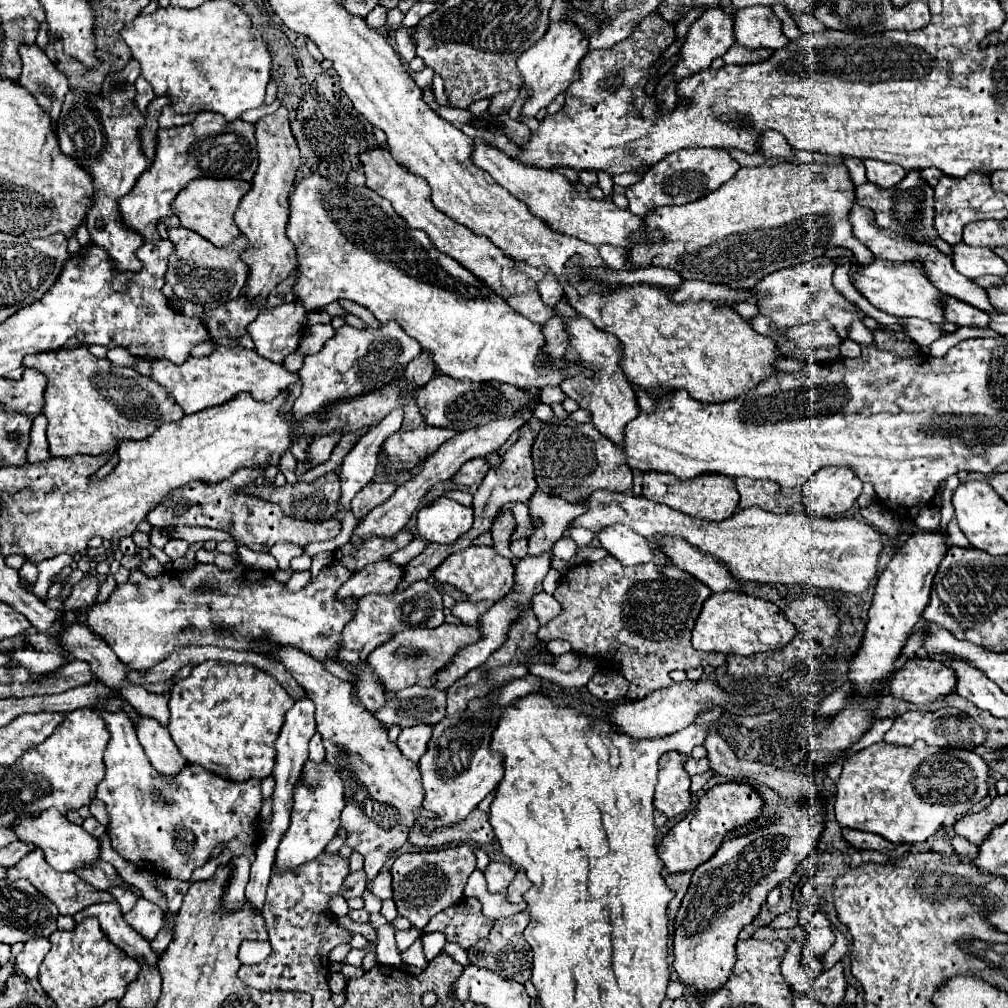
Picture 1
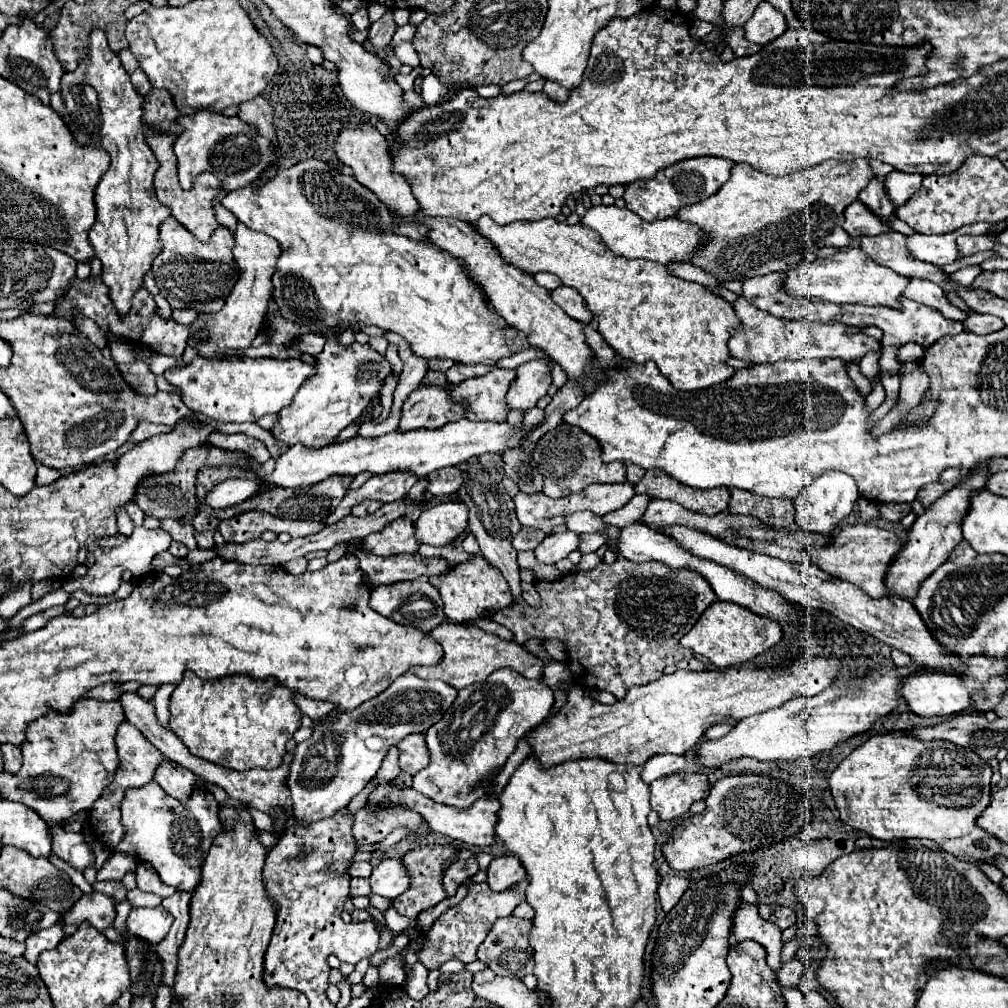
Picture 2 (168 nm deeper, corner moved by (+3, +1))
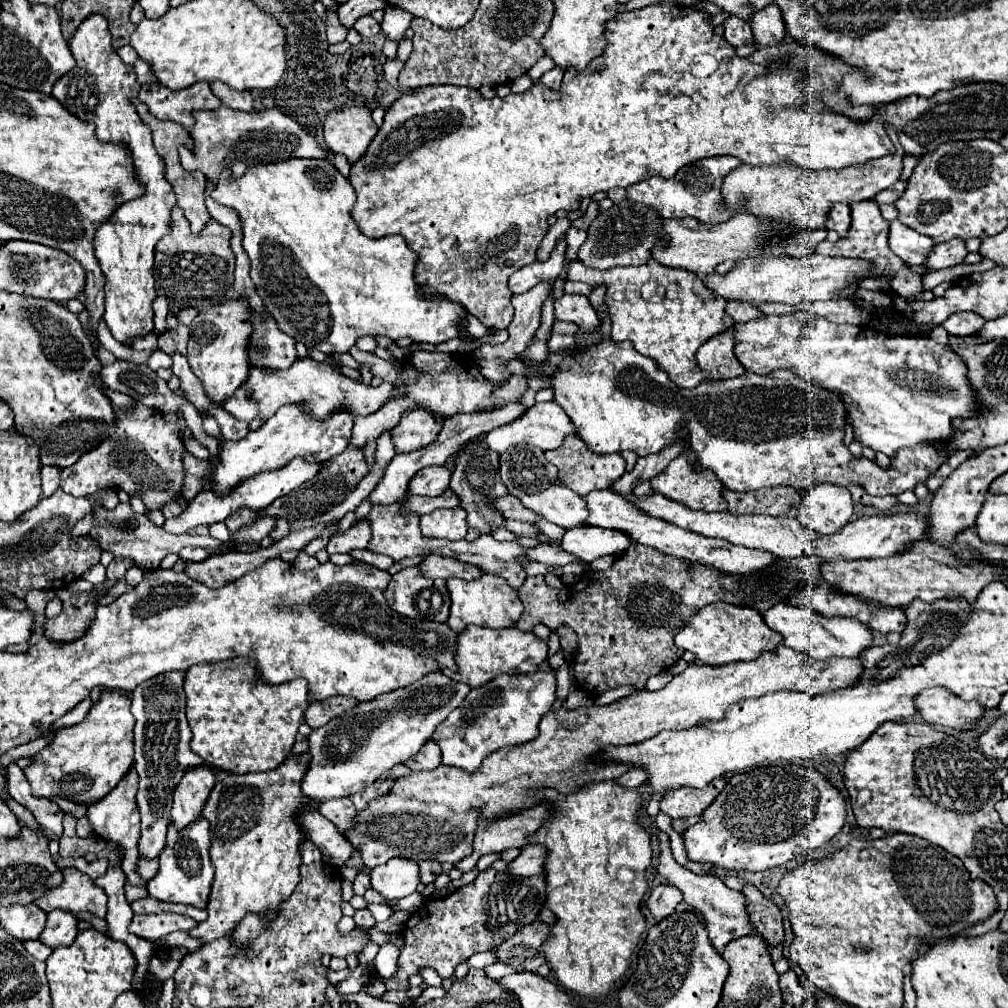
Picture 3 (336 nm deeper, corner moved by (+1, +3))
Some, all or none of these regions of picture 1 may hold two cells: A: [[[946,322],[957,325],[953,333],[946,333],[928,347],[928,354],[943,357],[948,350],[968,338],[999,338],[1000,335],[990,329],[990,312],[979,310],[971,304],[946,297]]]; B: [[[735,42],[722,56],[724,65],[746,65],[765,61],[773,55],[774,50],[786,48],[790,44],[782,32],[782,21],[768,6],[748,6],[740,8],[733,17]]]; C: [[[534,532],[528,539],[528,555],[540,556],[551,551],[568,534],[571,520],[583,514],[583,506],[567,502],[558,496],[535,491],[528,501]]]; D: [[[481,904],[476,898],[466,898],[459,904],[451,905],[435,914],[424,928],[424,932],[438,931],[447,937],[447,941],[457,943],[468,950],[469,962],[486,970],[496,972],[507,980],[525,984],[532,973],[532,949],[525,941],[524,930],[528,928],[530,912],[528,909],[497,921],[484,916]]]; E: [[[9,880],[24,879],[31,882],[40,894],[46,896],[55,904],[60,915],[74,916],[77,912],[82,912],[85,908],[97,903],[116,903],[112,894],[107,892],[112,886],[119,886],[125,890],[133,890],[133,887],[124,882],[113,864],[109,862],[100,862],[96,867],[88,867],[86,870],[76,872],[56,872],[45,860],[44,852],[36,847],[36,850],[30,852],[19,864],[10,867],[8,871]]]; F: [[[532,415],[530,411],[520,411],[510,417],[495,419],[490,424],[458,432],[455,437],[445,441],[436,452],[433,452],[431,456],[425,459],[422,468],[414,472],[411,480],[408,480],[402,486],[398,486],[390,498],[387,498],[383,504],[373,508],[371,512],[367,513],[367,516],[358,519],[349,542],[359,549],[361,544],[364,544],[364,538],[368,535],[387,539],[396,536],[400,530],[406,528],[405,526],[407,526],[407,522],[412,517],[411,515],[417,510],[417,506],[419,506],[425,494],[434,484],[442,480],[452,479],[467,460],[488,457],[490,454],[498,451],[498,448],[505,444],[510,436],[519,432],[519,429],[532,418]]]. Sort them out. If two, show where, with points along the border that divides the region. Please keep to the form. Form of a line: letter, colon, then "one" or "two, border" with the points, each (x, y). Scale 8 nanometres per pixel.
A: two, border (958, 328), (968, 326), (989, 329)
B: two, border (736, 43), (744, 47), (769, 47), (773, 50)
C: one
D: two, border (494, 921), (490, 932), (467, 949)
E: two, border (76, 872), (95, 888), (106, 891)
F: one

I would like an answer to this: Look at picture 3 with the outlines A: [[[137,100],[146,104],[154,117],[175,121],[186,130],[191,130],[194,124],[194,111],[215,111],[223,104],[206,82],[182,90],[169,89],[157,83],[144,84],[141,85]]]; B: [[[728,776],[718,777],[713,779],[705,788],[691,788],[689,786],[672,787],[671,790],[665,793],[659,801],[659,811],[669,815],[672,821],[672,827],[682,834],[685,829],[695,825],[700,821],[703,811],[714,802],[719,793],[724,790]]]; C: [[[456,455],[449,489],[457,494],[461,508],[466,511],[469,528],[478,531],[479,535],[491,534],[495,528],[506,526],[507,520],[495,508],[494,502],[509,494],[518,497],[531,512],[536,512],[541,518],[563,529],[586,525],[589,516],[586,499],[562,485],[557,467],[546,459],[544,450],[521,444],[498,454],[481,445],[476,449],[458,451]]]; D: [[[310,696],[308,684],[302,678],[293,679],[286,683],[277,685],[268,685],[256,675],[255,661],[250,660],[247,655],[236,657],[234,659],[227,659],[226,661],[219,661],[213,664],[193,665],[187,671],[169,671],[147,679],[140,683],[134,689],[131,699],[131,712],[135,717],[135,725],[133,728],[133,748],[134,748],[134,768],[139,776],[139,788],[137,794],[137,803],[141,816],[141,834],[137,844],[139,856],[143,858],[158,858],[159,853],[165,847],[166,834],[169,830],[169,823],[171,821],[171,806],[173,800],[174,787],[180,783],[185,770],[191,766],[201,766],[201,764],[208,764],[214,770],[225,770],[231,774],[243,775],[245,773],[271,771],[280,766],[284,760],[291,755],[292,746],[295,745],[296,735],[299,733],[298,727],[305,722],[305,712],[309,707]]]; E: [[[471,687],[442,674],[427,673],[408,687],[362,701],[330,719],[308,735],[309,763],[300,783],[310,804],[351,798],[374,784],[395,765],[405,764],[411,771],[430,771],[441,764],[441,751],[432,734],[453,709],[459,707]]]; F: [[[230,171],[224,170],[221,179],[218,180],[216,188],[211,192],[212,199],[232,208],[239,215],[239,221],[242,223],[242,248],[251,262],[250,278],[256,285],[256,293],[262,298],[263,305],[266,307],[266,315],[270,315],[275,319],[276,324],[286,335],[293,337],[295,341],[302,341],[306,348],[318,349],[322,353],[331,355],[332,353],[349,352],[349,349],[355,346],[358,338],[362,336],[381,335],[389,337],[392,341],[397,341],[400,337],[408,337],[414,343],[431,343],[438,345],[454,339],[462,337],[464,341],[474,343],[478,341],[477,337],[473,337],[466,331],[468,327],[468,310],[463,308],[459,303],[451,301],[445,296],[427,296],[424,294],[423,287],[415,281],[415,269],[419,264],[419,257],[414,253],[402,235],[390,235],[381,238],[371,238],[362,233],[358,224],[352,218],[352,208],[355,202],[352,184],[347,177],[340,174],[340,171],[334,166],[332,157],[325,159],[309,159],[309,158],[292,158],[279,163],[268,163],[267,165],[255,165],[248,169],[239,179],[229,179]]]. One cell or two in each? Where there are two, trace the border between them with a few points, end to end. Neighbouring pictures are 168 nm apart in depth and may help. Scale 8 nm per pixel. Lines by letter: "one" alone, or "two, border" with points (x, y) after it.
A: one
B: two, border (700, 816), (681, 816), (673, 820)
C: two, border (499, 454), (500, 477), (509, 493)
D: two, border (185, 672), (182, 685), (185, 695), (185, 717), (190, 729), (189, 746), (205, 763)
E: two, border (430, 739), (407, 759), (405, 763)
F: one

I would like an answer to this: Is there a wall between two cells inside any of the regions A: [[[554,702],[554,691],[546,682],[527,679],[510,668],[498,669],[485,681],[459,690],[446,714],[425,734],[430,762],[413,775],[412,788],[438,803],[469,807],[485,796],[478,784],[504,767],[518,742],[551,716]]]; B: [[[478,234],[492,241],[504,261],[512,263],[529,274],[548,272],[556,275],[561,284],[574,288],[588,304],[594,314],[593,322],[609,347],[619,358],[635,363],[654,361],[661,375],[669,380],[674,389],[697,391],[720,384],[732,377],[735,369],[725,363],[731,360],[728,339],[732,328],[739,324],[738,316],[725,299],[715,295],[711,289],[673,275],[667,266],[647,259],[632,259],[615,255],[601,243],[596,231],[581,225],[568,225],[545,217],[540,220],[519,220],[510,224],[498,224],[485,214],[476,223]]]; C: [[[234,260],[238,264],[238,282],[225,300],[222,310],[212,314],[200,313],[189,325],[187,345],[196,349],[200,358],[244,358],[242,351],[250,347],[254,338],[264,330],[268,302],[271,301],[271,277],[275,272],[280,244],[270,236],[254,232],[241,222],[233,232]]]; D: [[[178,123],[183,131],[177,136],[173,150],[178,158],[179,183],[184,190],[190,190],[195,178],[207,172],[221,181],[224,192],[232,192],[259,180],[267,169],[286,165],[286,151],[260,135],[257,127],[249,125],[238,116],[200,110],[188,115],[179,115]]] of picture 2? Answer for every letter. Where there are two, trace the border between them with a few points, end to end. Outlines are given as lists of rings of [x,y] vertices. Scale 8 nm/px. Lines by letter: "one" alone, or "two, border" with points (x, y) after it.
A: one
B: one
C: one
D: one

